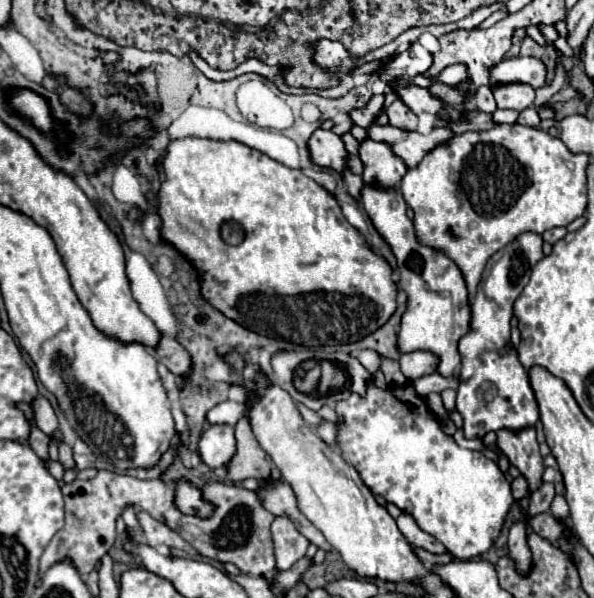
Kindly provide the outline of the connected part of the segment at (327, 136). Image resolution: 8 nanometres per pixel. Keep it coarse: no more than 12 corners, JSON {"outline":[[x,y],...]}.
{"outline":[[317,128],[309,148],[313,164],[343,172],[347,150],[331,130]]}

